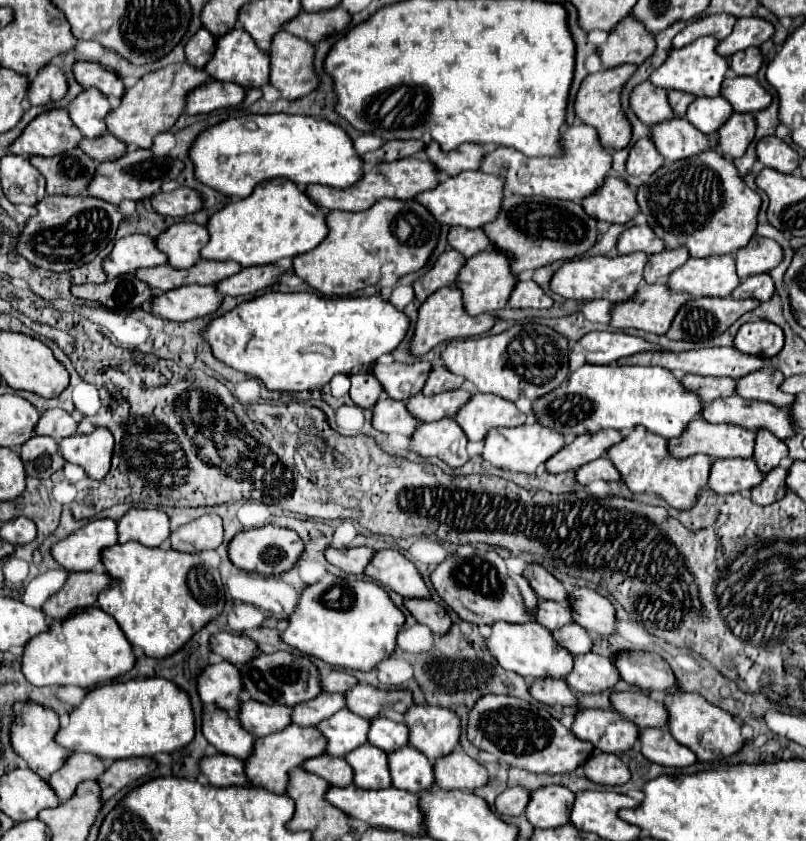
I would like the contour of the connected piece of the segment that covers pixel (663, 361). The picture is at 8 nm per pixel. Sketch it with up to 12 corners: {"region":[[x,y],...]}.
{"region":[[734,347],[645,352],[617,364],[663,366],[669,372],[741,378],[763,358]]}

